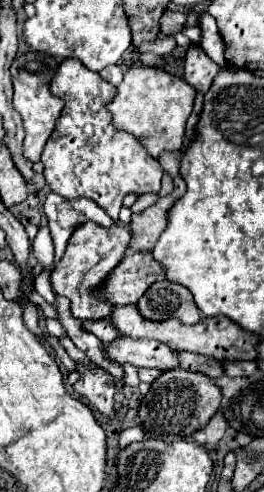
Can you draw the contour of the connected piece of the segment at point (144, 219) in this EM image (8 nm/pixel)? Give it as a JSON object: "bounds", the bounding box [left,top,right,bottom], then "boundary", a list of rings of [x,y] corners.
{"bounds":[129,176,187,250],"boundary":[[[175,176],[175,190],[169,196],[159,198],[145,212],[133,216],[131,220],[133,238],[131,238],[129,250],[151,250],[155,246],[155,242],[159,240],[161,232],[167,226],[167,212],[185,194],[185,190],[187,190],[185,180],[181,176]]]}

